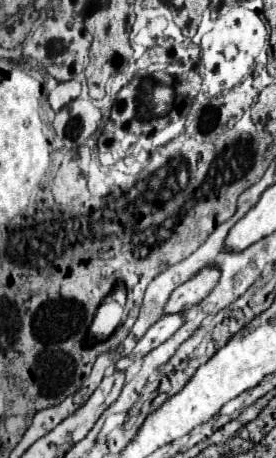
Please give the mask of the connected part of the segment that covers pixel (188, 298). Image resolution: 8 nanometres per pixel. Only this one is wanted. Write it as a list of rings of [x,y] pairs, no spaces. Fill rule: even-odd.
[[[203,269],[203,273],[195,275],[191,281],[187,281],[187,285],[181,285],[179,289],[175,289],[175,293],[171,293],[167,305],[163,307],[163,313],[173,315],[191,311],[199,301],[203,301],[203,297],[207,297],[207,293],[215,287],[217,279],[217,269]]]

